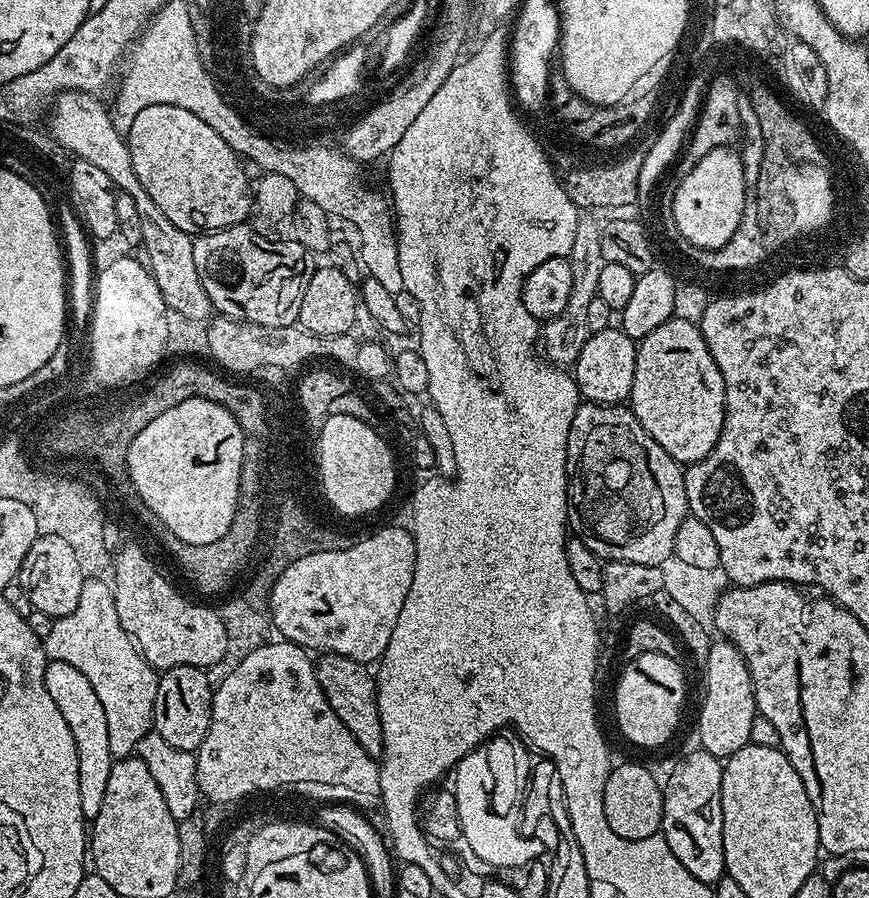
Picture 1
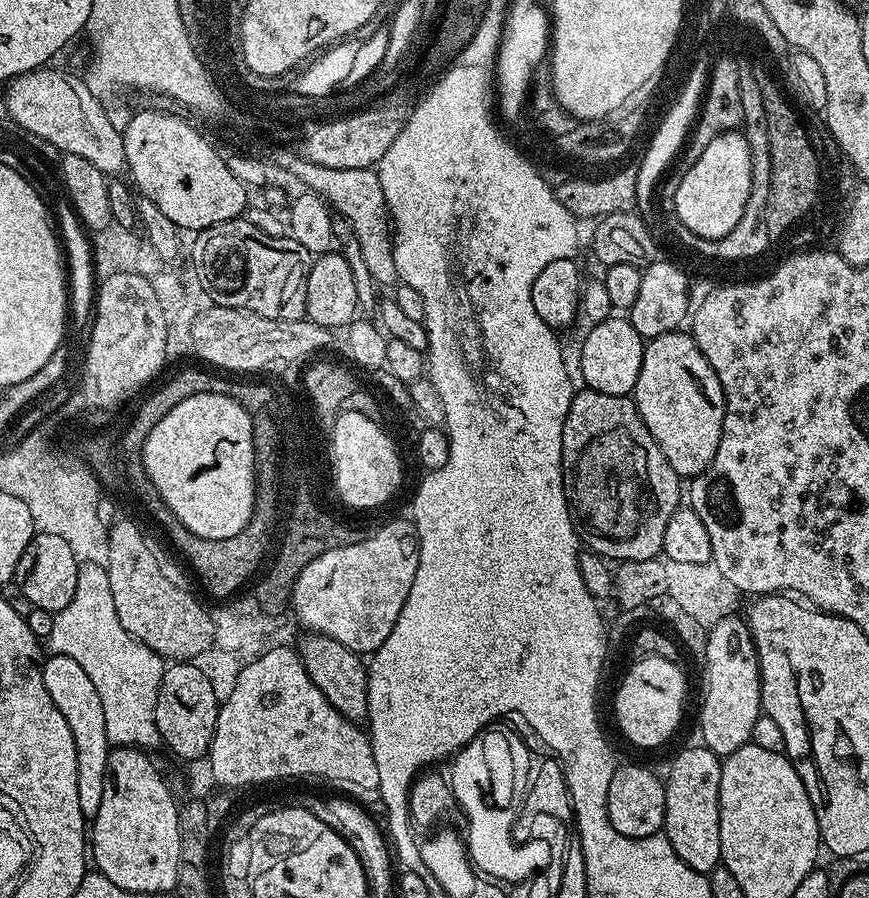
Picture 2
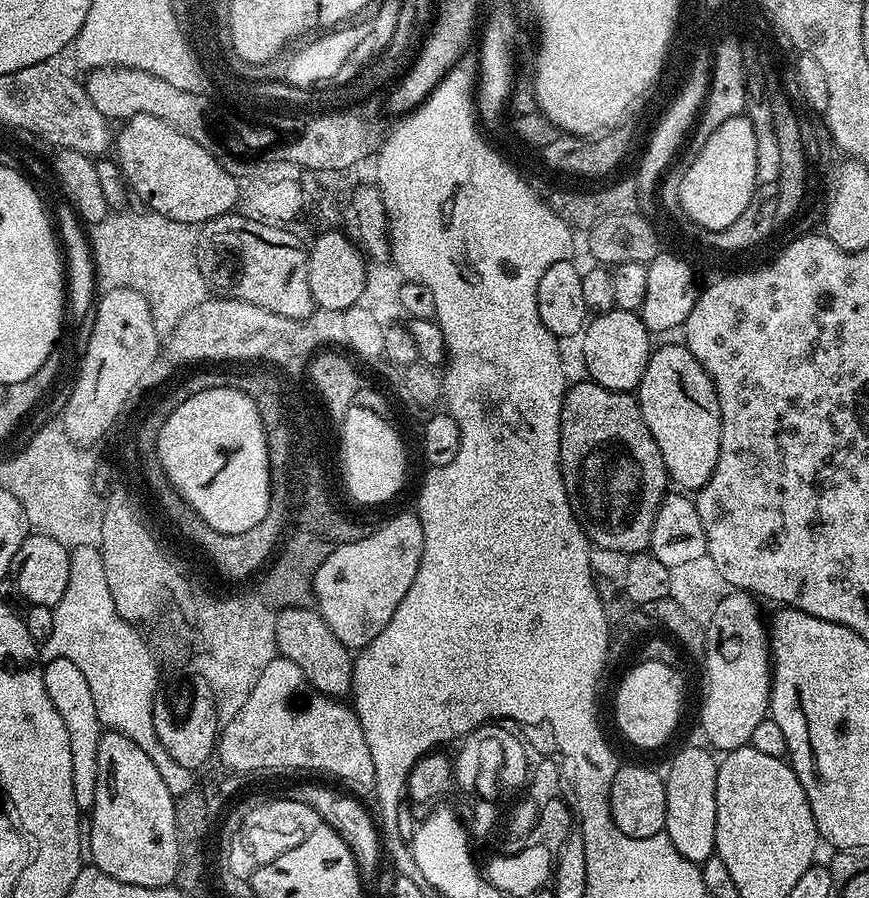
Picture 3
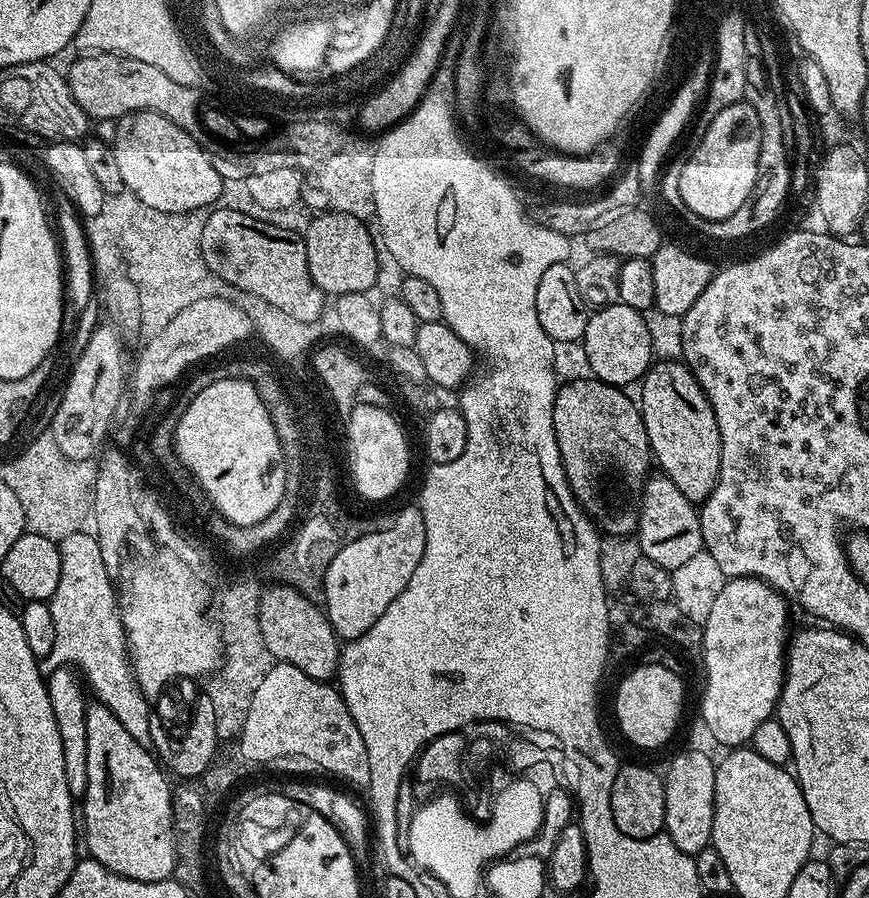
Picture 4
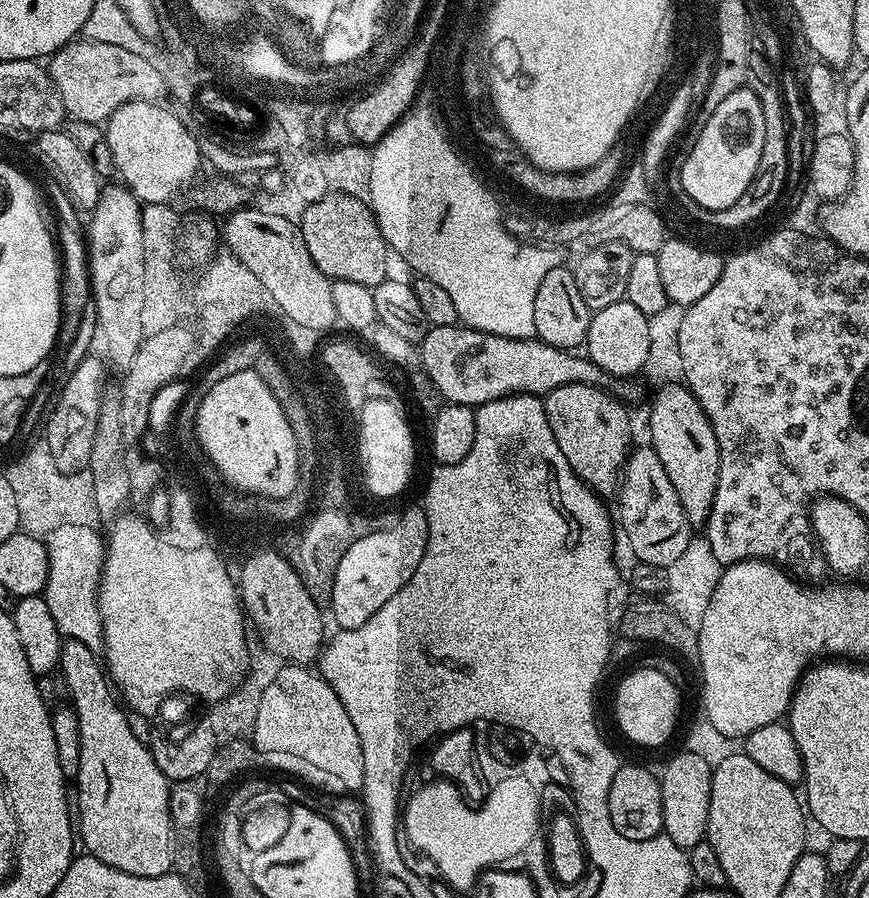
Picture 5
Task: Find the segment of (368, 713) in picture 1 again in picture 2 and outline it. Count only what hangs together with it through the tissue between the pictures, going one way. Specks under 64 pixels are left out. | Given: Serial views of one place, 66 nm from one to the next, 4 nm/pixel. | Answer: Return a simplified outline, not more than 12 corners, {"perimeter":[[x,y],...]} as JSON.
{"perimeter":[[305,631],[298,651],[310,682],[338,714],[367,721],[361,653]]}

